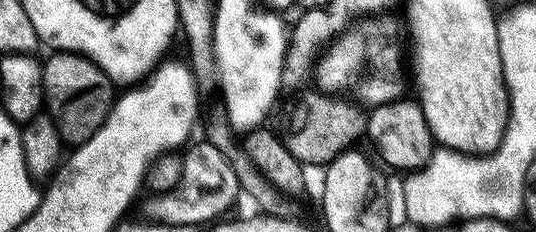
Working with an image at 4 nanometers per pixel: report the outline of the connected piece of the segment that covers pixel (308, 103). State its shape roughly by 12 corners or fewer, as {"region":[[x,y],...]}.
{"region":[[306,92],[283,132],[302,166],[328,167],[366,136],[348,96]]}

